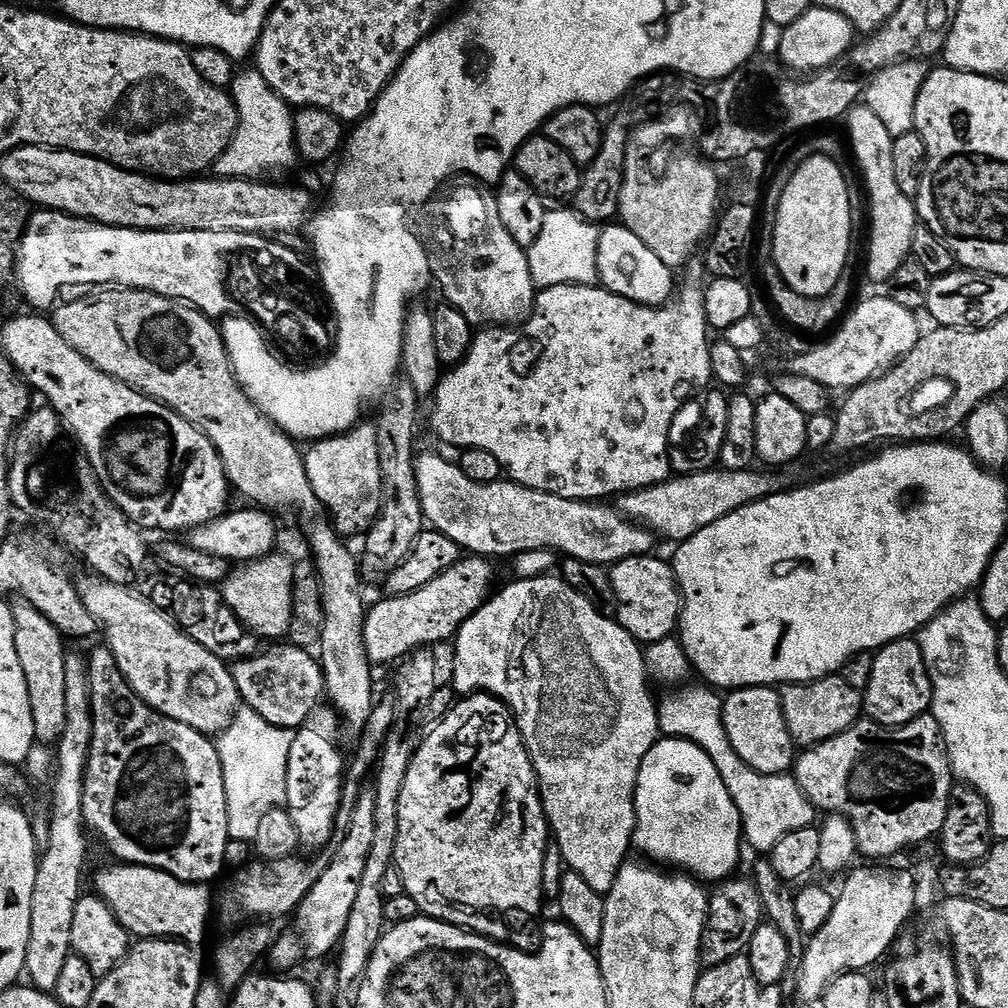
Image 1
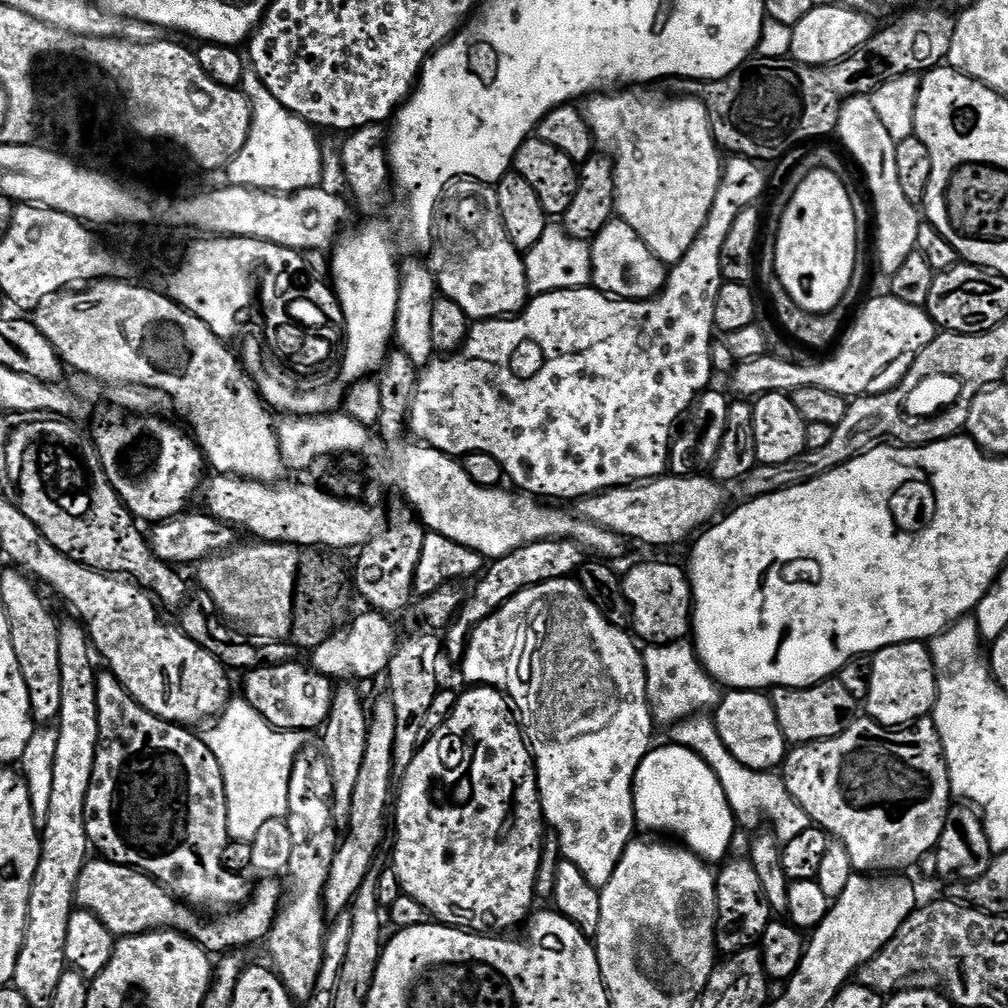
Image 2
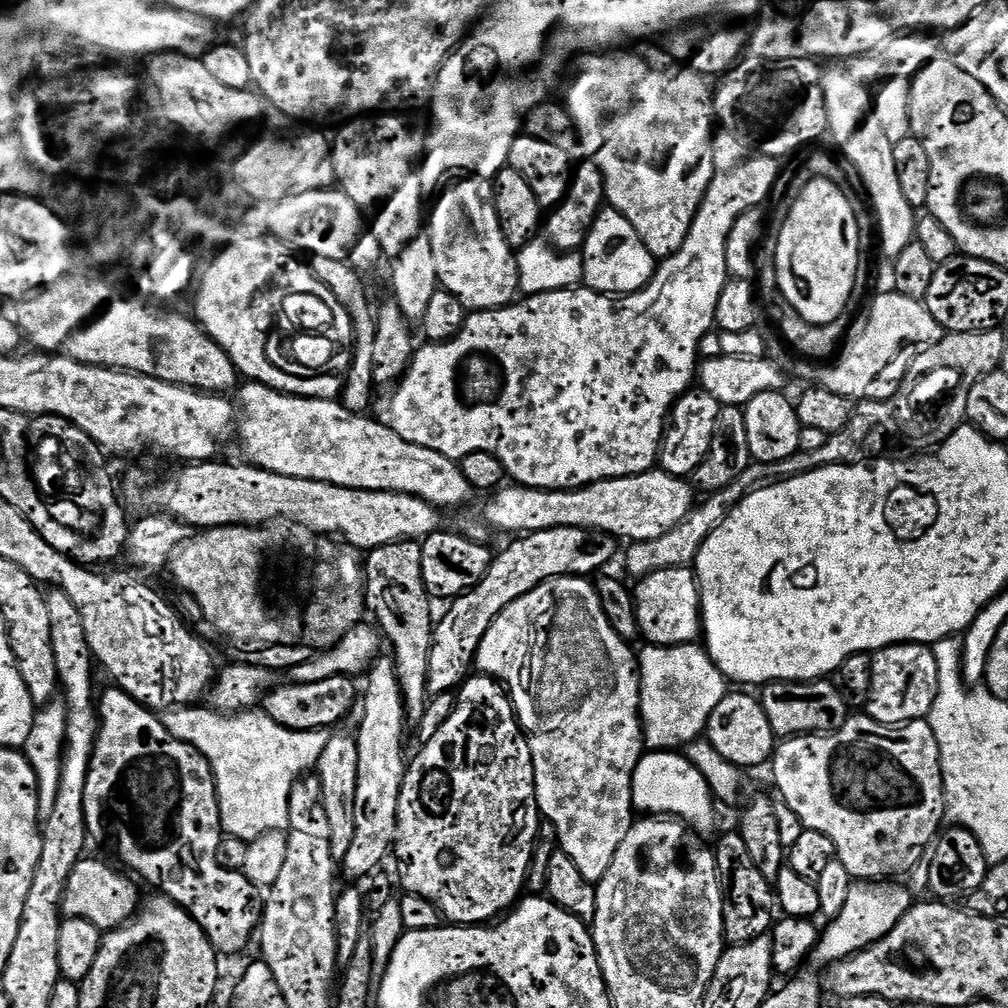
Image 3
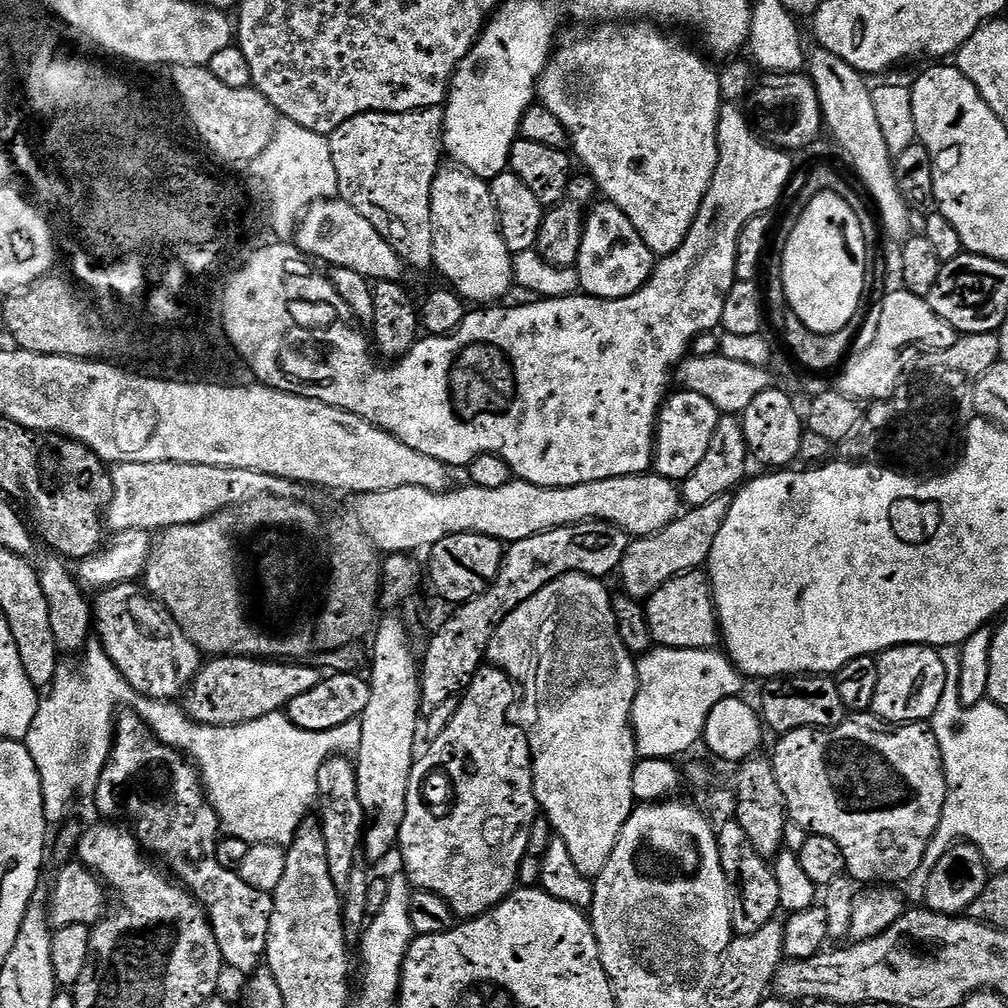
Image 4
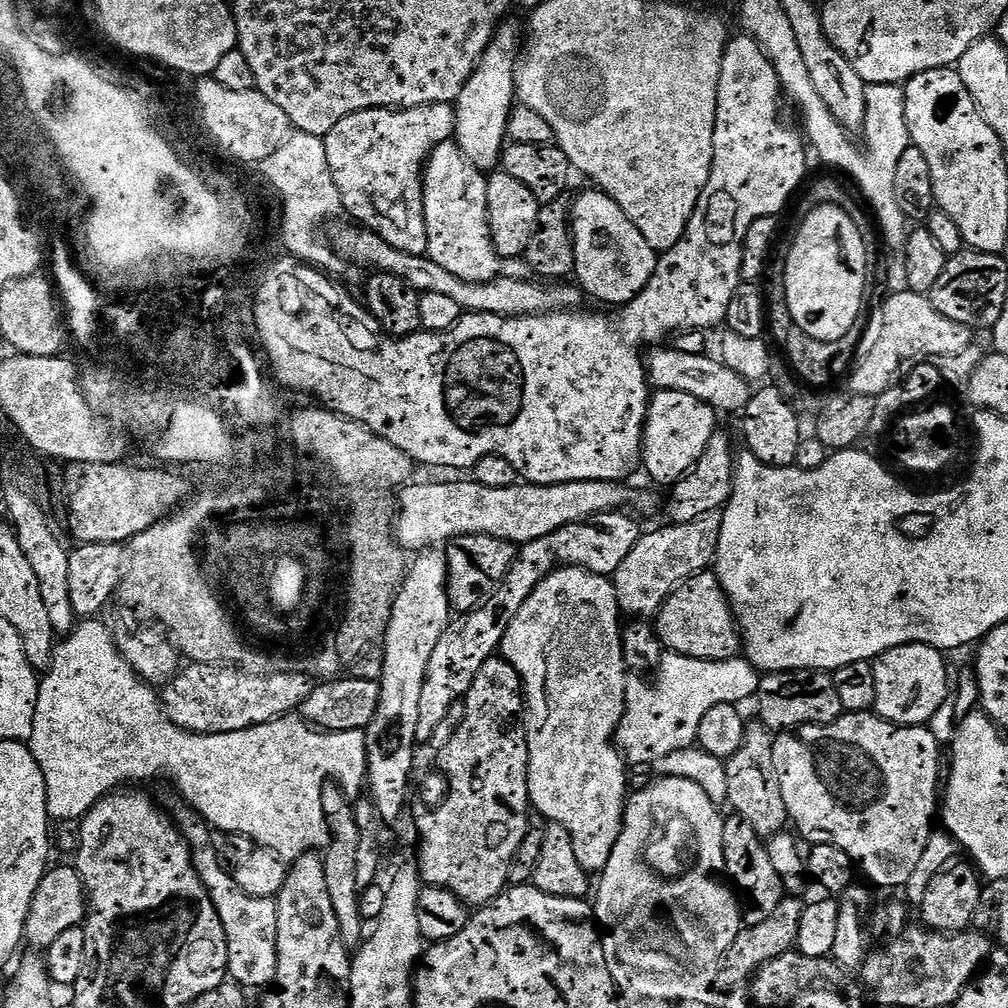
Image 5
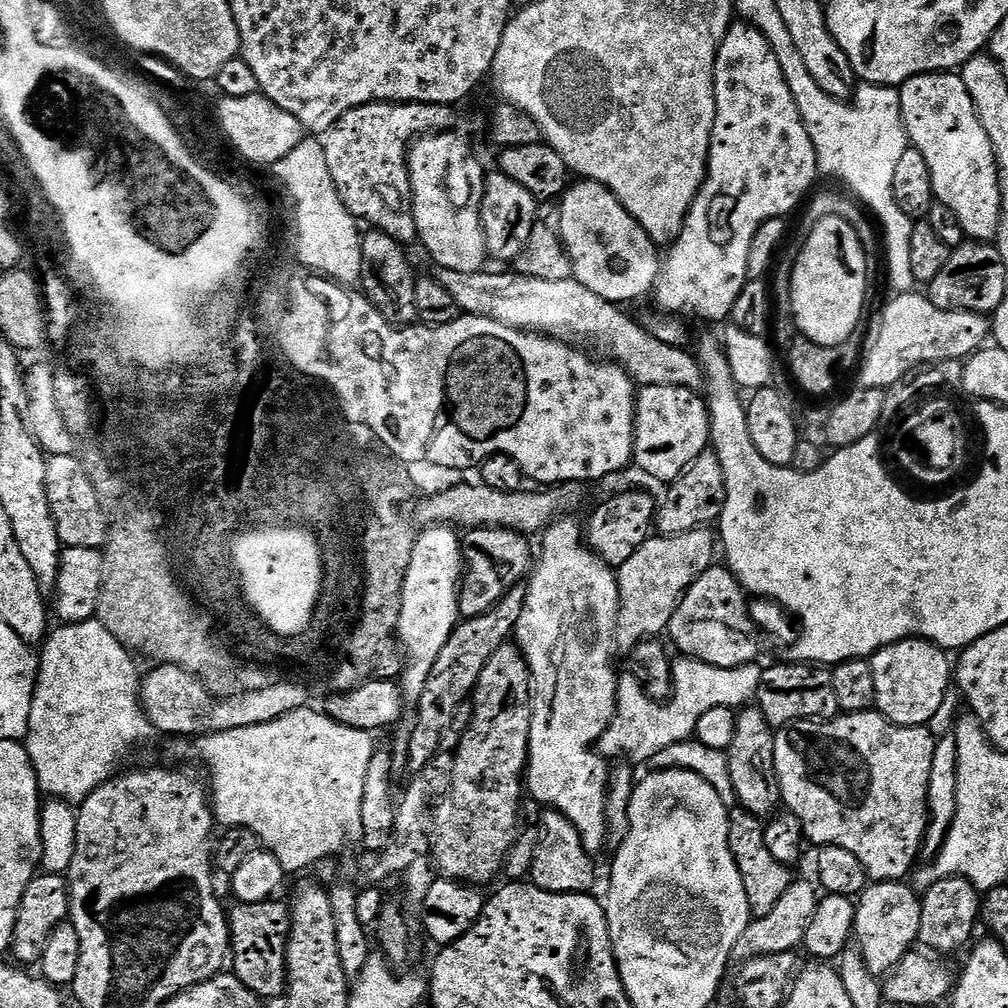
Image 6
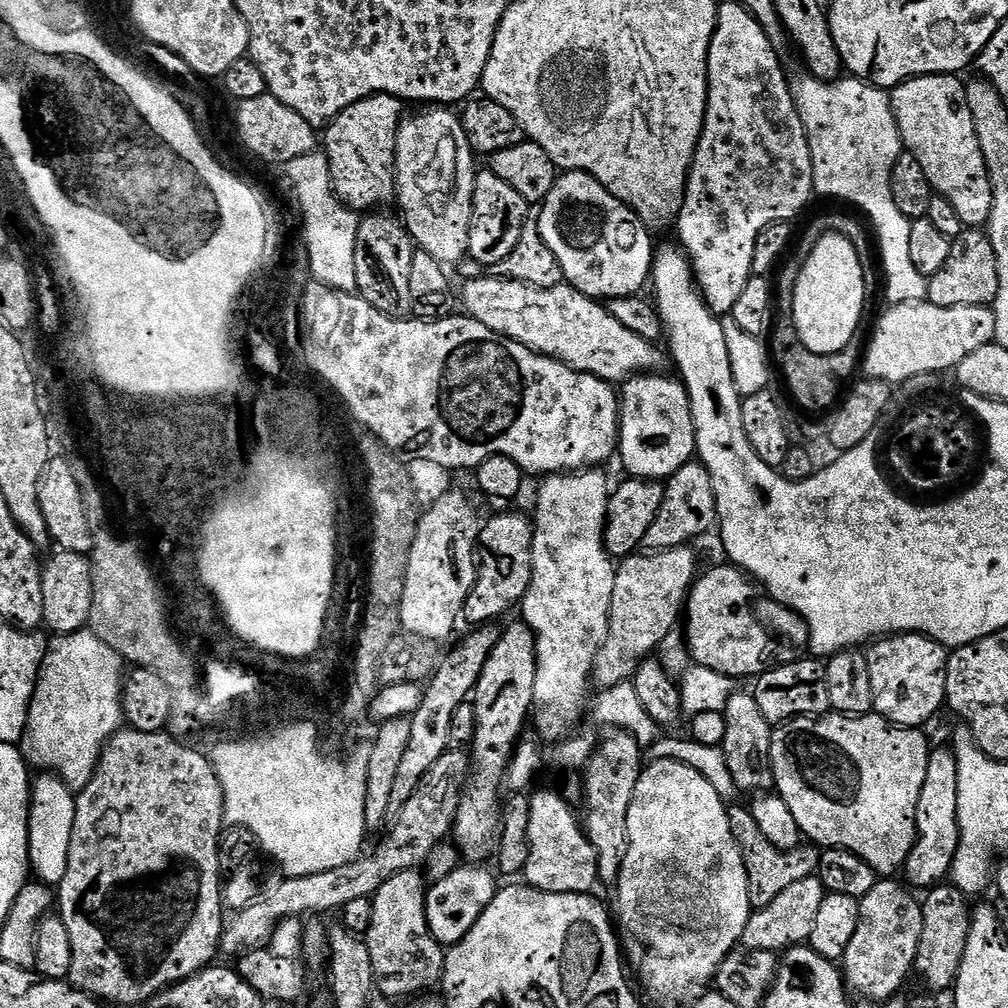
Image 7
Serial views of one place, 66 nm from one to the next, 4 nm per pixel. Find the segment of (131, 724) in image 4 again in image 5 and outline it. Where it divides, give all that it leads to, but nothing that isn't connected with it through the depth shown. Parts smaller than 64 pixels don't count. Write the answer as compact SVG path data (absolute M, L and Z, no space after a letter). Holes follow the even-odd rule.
M199 815L184 816L178 820L184 839L192 849L192 864L202 878L218 918L222 918L222 930L226 934L228 947L228 976L245 990L260 988L268 990L276 984L276 931L278 930L278 910L273 898L248 896L242 886L238 886L235 875L220 863L217 845L212 844L214 832Z

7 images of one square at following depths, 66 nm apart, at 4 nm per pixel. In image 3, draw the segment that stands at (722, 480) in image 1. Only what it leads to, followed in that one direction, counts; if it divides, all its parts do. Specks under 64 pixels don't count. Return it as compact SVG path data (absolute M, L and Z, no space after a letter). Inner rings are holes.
M663 470L643 472L637 476L610 478L588 484L584 488L526 488L504 486L491 497L484 508L487 523L511 534L541 532L551 528L590 528L605 532L621 541L653 540L670 534L692 513L694 499L687 479Z

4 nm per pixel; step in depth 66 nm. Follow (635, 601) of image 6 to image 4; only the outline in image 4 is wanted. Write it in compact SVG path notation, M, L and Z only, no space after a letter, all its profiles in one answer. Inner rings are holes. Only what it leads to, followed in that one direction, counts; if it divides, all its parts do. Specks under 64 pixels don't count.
M731 495L714 498L714 502L706 502L706 506L688 508L674 522L670 522L666 530L653 536L633 539L618 569L618 577L624 583L623 591L644 602L675 576L703 569L707 565L710 550L714 550L714 538L731 505Z

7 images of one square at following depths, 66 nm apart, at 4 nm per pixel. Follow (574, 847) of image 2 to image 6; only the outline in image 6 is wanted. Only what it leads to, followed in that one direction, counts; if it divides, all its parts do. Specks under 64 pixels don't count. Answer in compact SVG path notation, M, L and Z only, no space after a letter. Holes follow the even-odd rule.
M568 518L553 520L542 533L544 545L538 548L539 559L531 569L522 618L518 618L514 633L514 642L528 663L534 689L526 792L538 803L548 804L544 806L561 812L572 823L574 830L578 830L584 849L590 854L597 854L603 850L604 843L610 840L606 818L610 764L594 750L593 745L608 729L617 708L618 671L612 665L612 655L618 652L616 615L620 609L620 599L615 571L588 547L581 521L579 524L576 520L564 519Z

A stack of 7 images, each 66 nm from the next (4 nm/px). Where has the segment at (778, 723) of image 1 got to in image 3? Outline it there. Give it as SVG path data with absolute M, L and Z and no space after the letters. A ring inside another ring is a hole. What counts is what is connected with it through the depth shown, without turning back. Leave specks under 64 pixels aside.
M729 691L722 698L718 706L714 707L714 712L710 714L706 739L709 744L722 754L730 763L736 765L741 770L756 768L759 764L767 765L772 759L772 753L776 751L778 737L770 726L770 718L766 716L766 710L760 705L759 699L755 695L747 696L747 691Z

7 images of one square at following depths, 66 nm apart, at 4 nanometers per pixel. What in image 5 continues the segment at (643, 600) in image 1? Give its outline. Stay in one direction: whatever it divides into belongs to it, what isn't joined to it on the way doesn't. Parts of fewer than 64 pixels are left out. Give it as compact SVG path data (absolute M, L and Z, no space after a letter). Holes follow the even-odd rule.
M715 571L700 572L696 576L681 584L674 594L662 605L654 617L654 627L660 641L669 653L686 655L694 659L706 660L732 660L739 657L742 652L742 637L740 626L736 622L736 614L732 611L732 603L720 585L720 579Z

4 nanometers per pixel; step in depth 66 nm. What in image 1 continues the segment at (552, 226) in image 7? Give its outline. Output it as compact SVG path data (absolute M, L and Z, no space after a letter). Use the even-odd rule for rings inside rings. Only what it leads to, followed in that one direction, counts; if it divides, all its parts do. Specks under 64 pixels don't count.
M612 222L600 228L598 280L608 291L613 292L616 296L632 300L635 304L645 304L647 308L658 308L673 299L672 276L674 276L673 269L668 268L666 262L662 262L662 258L658 258L658 254L654 254L654 250L650 250L650 246L646 246L646 242L642 242L642 238L638 238L638 234L634 234L629 228L625 228L623 223Z

